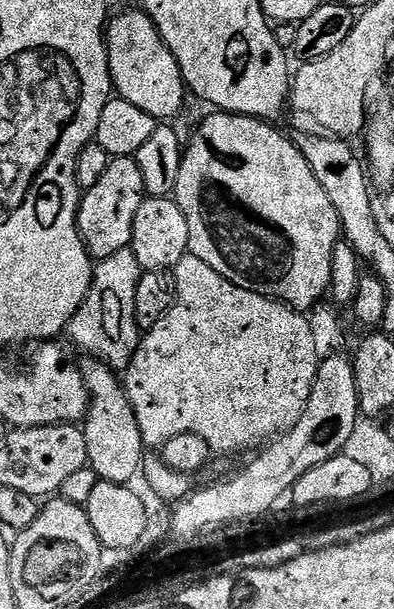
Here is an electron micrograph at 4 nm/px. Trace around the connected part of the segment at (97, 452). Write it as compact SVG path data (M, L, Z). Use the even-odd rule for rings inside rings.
M91 357L85 358L85 363L82 363L82 370L84 372L84 380L88 382L88 394L90 396L90 406L88 408L88 414L82 423L82 430L86 441L88 442L88 450L90 452L90 466L94 469L97 480L106 482L106 483L123 483L125 485L131 484L133 481L132 478L139 476L142 471L142 464L144 462L144 457L146 454L146 448L144 442L142 441L142 433L138 429L138 421L134 417L134 409L130 405L128 400L128 394L124 392L124 385L121 379L121 376L117 372L113 371L112 368L107 367L105 363L101 363L98 359L93 359Z

